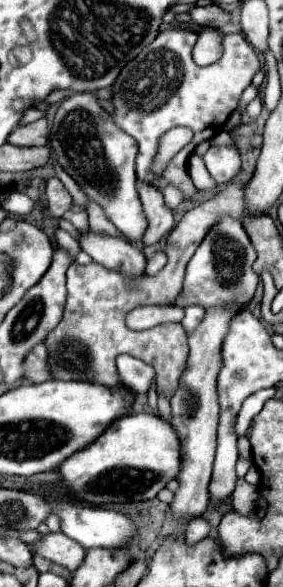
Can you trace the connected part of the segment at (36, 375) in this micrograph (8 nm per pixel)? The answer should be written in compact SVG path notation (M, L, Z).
M230 184L224 192L216 194L208 202L198 204L188 210L182 220L172 228L166 240L164 254L168 256L166 266L156 276L144 276L128 282L124 274L110 270L98 262L86 266L72 264L68 268L68 300L60 324L46 336L44 344L34 346L32 352L24 358L24 378L30 382L48 380L48 366L52 380L78 380L94 382L100 386L116 388L122 386L122 380L116 370L116 356L130 354L140 356L140 360L150 362L156 371L157 392L171 397L178 388L180 374L186 368L188 360L188 340L180 324L162 324L150 330L134 332L126 326L126 314L140 304L170 304L172 298L180 292L184 270L200 242L206 238L212 226L220 222L222 216L240 220L244 214L244 188L242 184Z

